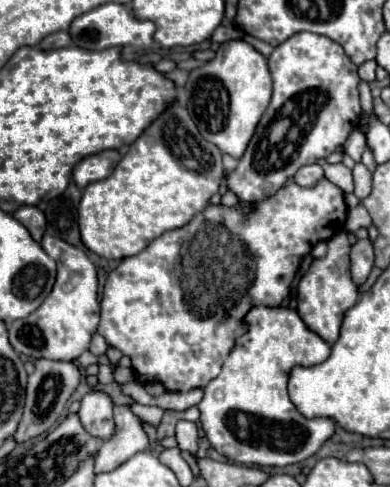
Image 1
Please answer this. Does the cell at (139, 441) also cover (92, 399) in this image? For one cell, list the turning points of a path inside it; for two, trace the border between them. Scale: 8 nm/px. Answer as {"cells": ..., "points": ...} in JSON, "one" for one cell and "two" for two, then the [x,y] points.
{"cells":"two","points":[[102,441],[106,441],[107,439],[110,439],[113,436],[115,428],[114,405]]}

